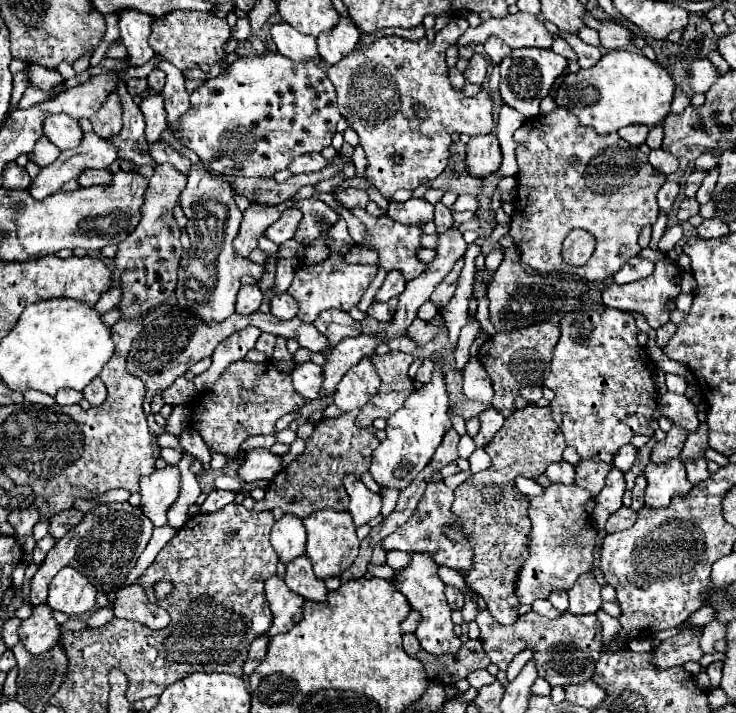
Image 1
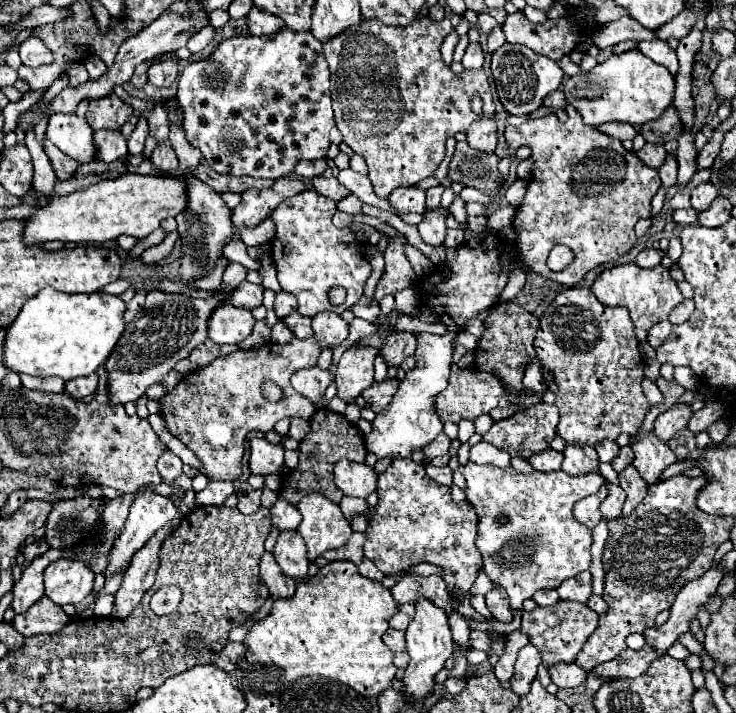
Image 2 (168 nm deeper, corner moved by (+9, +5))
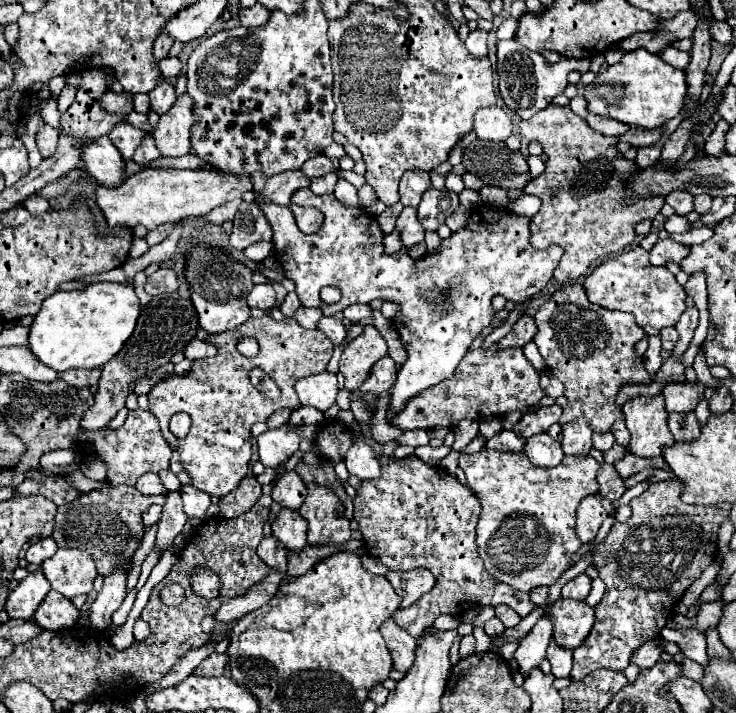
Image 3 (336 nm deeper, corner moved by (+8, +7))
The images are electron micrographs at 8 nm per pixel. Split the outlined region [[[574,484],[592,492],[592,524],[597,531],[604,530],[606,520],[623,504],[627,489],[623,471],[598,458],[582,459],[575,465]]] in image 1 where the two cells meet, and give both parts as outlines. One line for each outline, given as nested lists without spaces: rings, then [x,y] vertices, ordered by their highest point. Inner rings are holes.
[[[598,458],[582,459],[575,465],[574,484],[595,496],[603,489],[606,476],[612,468],[612,464],[600,462]]]
[[[613,467],[609,475],[606,476],[603,489],[593,496],[594,510],[591,518],[592,524],[594,524],[597,531],[604,530],[606,520],[622,506],[622,497],[624,497],[626,489],[623,471]]]

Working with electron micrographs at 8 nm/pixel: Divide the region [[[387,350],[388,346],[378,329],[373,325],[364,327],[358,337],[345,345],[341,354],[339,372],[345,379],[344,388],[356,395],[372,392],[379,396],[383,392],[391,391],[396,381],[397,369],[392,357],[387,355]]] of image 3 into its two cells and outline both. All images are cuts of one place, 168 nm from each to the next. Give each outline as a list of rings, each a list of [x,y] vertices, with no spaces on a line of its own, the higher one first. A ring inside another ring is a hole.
[[[375,326],[364,327],[363,332],[345,345],[339,363],[339,372],[345,379],[344,388],[353,393],[368,379],[372,367],[387,356],[388,346]]]
[[[384,356],[384,358],[374,364],[368,379],[361,384],[360,389],[355,390],[353,393],[361,395],[372,392],[379,396],[383,392],[391,391],[396,377],[396,363],[394,363],[392,357]]]

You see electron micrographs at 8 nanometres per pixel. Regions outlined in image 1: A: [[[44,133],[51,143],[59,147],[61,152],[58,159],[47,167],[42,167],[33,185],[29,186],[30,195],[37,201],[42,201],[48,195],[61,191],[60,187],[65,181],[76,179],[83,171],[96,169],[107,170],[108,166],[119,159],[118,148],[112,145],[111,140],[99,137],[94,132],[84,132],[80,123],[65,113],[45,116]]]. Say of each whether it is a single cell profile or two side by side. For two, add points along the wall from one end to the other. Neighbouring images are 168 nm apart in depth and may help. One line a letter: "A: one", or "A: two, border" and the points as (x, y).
A: two, border (85, 132), (77, 145), (61, 151)

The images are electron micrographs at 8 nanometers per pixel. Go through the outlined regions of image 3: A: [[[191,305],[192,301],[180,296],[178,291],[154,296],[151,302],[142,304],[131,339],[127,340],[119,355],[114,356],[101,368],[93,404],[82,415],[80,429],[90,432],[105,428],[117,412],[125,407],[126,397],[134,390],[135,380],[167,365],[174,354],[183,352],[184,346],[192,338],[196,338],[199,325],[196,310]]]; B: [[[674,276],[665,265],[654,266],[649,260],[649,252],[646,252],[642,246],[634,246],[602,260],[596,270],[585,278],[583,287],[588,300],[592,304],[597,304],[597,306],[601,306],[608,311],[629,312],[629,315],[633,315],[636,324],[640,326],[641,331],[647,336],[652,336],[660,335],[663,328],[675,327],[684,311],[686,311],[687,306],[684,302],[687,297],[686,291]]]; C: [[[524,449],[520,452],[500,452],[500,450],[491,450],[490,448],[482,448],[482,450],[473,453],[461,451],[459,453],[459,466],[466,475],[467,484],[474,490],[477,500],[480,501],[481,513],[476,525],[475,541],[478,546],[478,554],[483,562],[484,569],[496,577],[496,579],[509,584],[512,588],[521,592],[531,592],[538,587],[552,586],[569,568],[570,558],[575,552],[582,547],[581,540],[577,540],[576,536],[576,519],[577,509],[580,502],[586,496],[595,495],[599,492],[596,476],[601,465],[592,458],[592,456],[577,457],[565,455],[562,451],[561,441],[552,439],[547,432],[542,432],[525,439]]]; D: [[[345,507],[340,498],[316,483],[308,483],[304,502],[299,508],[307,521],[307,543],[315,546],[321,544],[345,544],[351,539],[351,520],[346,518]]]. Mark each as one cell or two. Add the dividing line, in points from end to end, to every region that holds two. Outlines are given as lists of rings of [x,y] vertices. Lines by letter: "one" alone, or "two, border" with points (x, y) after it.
A: one
B: one
C: two, border (523, 449), (528, 458), (535, 465), (540, 466), (552, 467), (565, 455)
D: one

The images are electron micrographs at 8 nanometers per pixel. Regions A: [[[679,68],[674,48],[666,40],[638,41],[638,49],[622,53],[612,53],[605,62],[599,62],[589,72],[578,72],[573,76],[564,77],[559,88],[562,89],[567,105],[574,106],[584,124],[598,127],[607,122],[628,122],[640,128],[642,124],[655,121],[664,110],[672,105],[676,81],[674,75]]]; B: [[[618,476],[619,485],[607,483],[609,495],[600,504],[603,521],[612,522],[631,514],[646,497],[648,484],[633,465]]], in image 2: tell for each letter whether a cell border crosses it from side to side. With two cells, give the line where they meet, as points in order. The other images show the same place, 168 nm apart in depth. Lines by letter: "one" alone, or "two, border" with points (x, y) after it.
A: two, border (638, 48), (642, 53), (663, 65), (673, 75)
B: two, border (617, 485), (625, 494), (621, 511), (622, 516)

